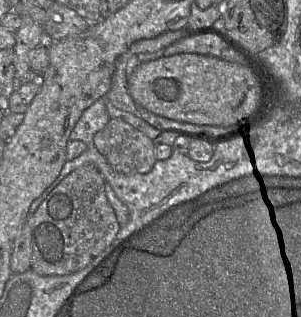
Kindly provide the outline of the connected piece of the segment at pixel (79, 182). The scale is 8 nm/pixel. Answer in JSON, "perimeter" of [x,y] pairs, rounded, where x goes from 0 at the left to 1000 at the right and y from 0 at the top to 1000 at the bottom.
{"perimeter":[[[309,517],[226,549],[143,631],[90,703],[103,726],[103,852],[143,871],[209,871],[282,845],[379,757],[399,710],[349,612],[349,565]]]}

